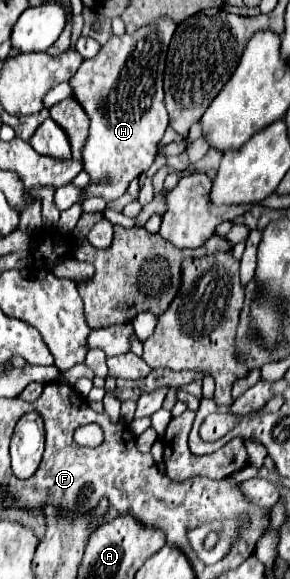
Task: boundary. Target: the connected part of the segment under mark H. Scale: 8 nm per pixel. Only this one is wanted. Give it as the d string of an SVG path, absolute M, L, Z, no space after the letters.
M160 19L140 27L134 35L112 35L96 57L82 61L72 77L74 97L90 117L90 135L82 157L84 171L92 181L84 187L78 203L88 197L104 197L106 201L118 199L128 183L152 165L158 151L156 147L168 125L162 75L174 29L176 23Z

